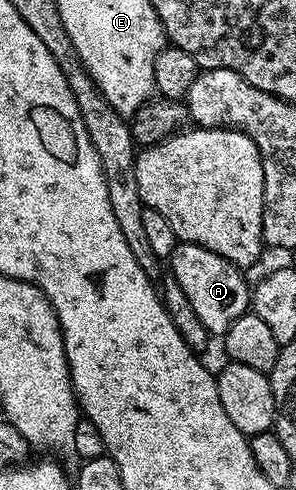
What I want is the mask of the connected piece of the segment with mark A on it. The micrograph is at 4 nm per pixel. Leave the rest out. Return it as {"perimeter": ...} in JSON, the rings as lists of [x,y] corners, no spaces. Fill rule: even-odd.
{"perimeter":[[[178,241],[167,260],[167,266],[175,276],[175,280],[179,280],[179,288],[183,288],[187,300],[191,300],[191,308],[195,308],[195,316],[199,316],[200,323],[203,324],[203,328],[209,330],[210,335],[223,336],[229,331],[231,324],[235,324],[235,320],[239,320],[239,316],[243,316],[250,309],[250,283],[245,283],[245,278],[241,275],[244,273],[235,264],[223,260],[223,256],[215,256],[215,252],[211,252],[199,244]]]}

